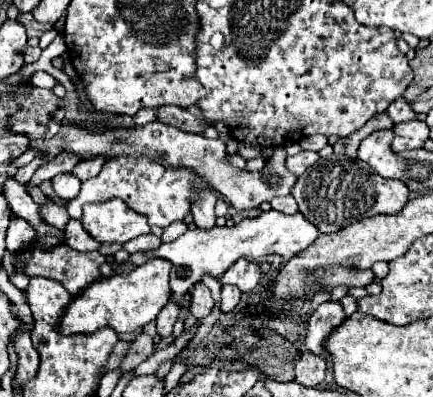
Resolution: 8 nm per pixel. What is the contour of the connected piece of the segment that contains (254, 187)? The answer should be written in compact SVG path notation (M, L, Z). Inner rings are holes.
M155 121L155 123L141 125L141 127L131 127L131 129L119 127L109 133L103 133L103 135L91 135L91 133L81 131L81 133L63 133L63 137L67 139L63 149L77 153L83 161L97 157L97 155L105 155L107 159L111 159L115 155L149 155L149 157L163 155L163 163L173 163L173 167L179 167L181 163L185 163L185 167L193 167L197 171L197 175L201 175L201 179L203 179L203 175L207 175L209 185L213 185L217 191L221 191L225 201L235 211L255 209L263 201L271 201L277 195L289 195L291 187L295 183L295 175L291 175L285 169L287 153L283 149L275 149L269 165L257 173L251 173L245 169L235 169L235 167L227 165L225 163L226 143L227 141L236 141L231 135L227 137L226 141L222 141L220 138L207 139L203 135L185 133L177 127Z

